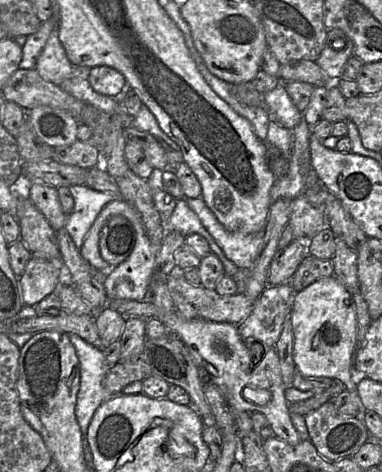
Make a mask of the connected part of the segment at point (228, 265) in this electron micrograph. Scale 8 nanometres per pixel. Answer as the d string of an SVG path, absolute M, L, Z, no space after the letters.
M186 198L177 200L177 204L170 218L164 222L167 231L178 231L183 236L199 234L209 243L210 252L215 254L223 264L226 276L233 276L238 272L237 266L224 255L221 248L216 244L212 236L202 225L199 217L188 206Z

